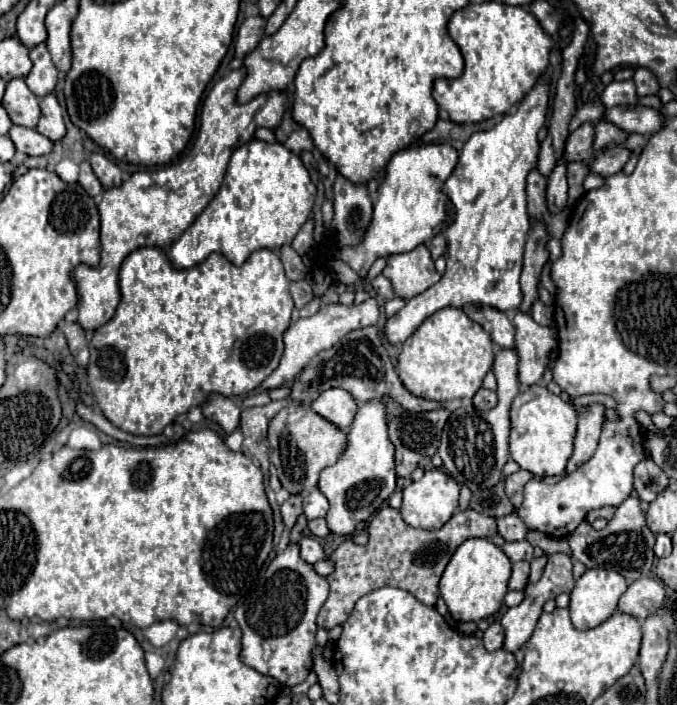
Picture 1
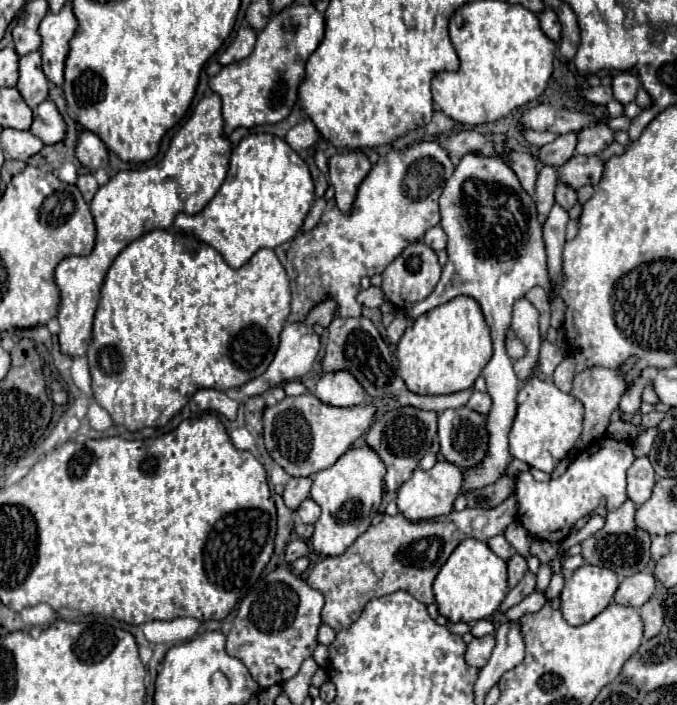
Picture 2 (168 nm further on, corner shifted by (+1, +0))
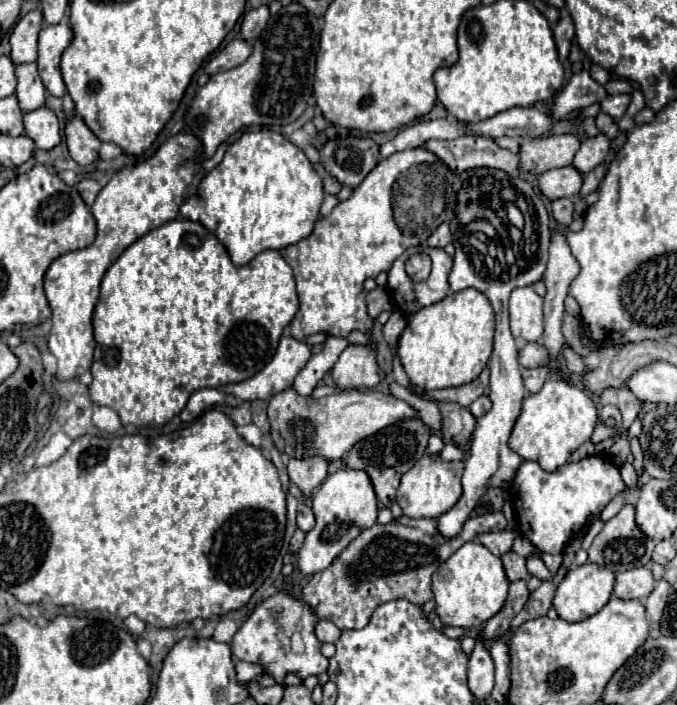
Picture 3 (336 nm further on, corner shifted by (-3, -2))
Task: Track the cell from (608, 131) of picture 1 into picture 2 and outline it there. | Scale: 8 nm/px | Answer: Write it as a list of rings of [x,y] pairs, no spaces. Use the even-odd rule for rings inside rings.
[[[606,124],[584,128],[578,132],[576,154],[584,154],[584,156],[600,154],[612,142],[614,142],[614,130],[610,130]]]

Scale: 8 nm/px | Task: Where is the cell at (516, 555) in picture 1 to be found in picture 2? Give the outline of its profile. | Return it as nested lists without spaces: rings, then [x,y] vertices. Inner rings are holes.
[[[500,534],[500,536],[494,536],[494,538],[490,538],[488,540],[488,546],[500,556],[500,558],[504,558],[504,560],[510,560],[514,554],[518,554],[508,542],[506,542],[506,538]]]

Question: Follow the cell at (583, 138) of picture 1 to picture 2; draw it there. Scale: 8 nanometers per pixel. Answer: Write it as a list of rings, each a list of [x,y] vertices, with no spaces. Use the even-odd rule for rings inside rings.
[[[576,132],[560,134],[554,142],[550,142],[550,144],[546,144],[546,146],[540,148],[540,160],[544,164],[550,164],[550,166],[562,166],[562,164],[566,164],[574,156],[576,140],[578,140]]]

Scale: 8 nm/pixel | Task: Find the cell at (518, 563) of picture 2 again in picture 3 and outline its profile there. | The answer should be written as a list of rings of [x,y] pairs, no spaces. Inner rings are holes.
[[[508,552],[500,560],[504,564],[504,570],[506,570],[506,576],[508,576],[510,582],[528,580],[530,578],[530,574],[526,570],[526,558],[524,556],[518,556],[516,552]]]

